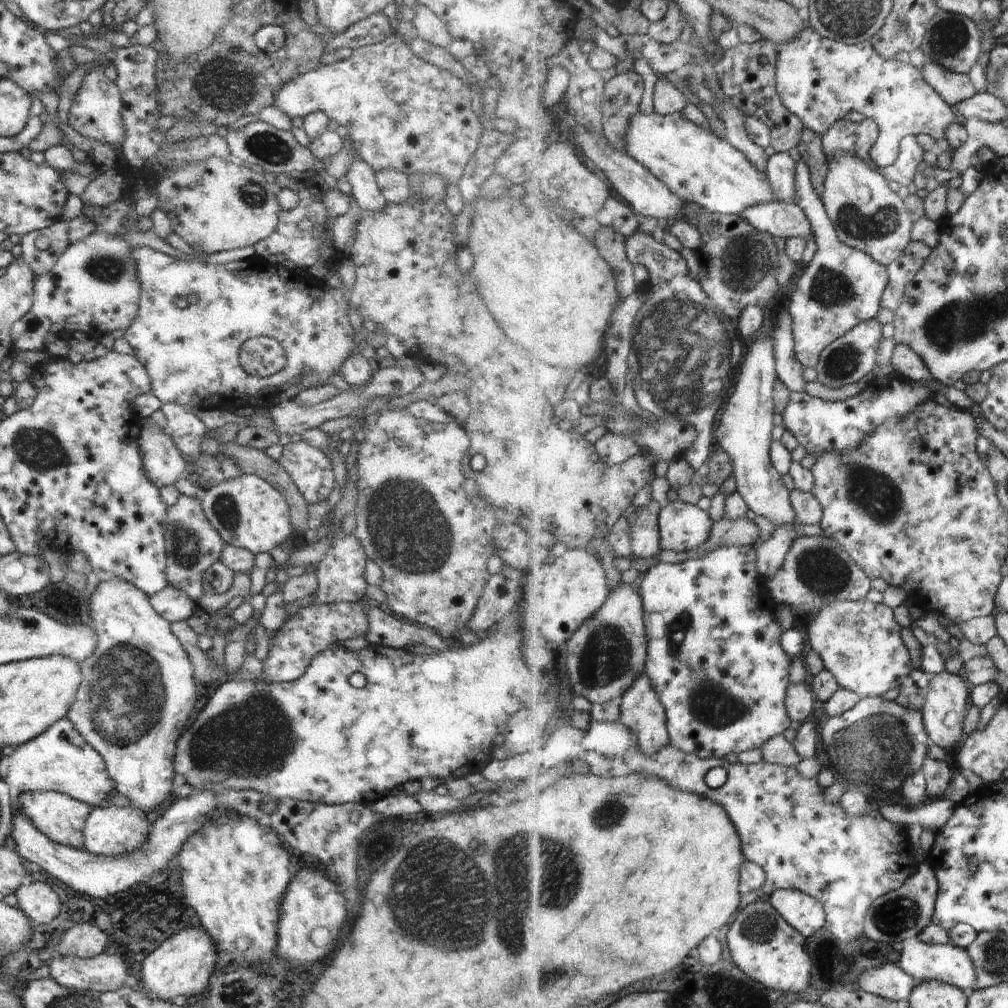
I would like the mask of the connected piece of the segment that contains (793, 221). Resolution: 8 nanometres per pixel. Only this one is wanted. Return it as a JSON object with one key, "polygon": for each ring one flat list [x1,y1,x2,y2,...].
{"polygon":[[770,202,744,210,741,214,761,232,770,232,776,237,788,240,792,237,806,238,814,234,814,228,808,215,794,202]]}

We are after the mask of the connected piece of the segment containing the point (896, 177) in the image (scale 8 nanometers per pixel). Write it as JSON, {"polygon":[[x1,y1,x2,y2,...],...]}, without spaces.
{"polygon":[[908,135,901,145,898,160,882,168,881,171,889,181,898,182,901,186,912,186,916,180,916,174,927,170,924,156,926,156,926,150,918,142,918,135]]}

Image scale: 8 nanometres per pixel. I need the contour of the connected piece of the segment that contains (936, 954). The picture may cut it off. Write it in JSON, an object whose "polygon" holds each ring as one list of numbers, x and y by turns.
{"polygon":[[918,939,918,942,910,944,907,941,901,950,899,965,918,982,939,980,959,986,969,993,976,989,976,984,979,981,979,970,976,970,976,963,972,960,972,955,968,952,968,949,960,948,960,946,953,945,951,942,948,944,932,944]]}

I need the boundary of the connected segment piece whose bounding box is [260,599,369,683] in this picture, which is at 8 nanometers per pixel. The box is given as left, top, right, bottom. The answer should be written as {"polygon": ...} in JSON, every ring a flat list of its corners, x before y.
{"polygon":[[362,599,354,603,326,603,314,601,290,615,275,634,273,642,268,650,268,656,263,662,263,675,260,680,264,683,288,683,301,678,312,663,312,660,327,649,333,648,337,643,342,643,348,639,366,638,369,632,369,621,367,618,367,608,361,603,367,603,367,599]]}

